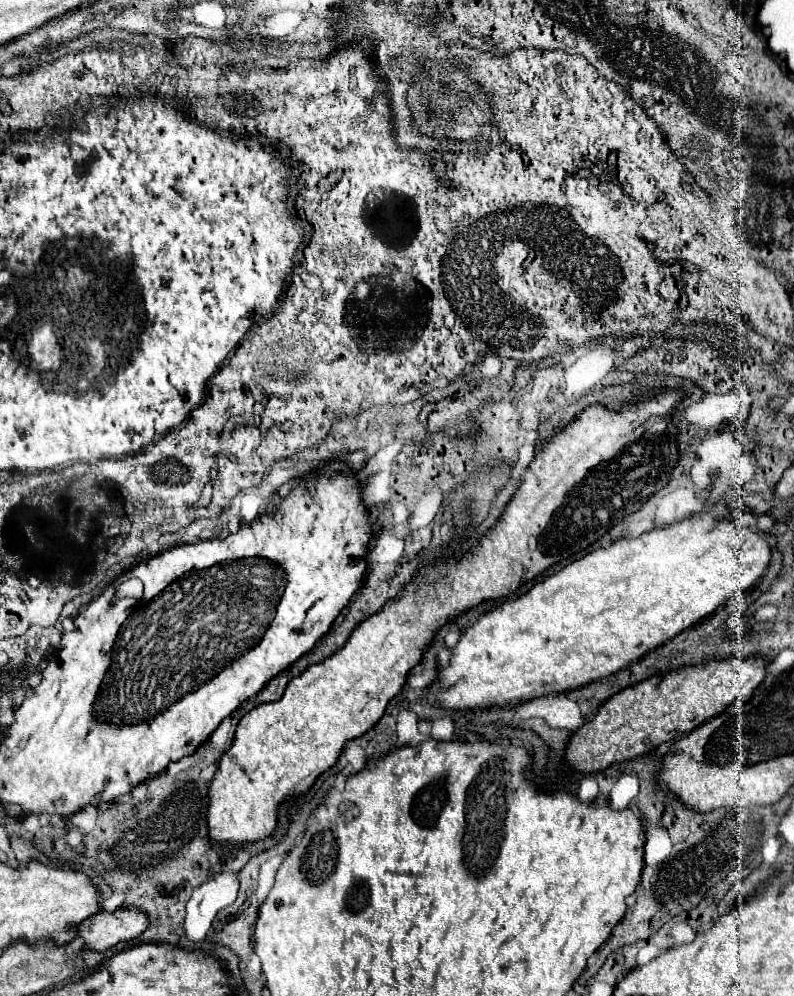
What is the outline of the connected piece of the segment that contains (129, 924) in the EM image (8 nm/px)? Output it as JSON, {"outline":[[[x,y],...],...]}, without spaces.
{"outline":[[[117,909],[113,913],[95,913],[91,915],[91,919],[85,919],[79,927],[77,927],[77,937],[83,939],[83,949],[85,951],[107,951],[111,947],[115,947],[117,943],[123,941],[133,941],[137,939],[143,931],[147,929],[147,915],[139,909]]]}

